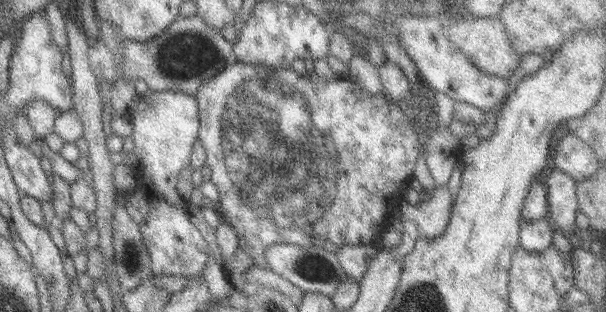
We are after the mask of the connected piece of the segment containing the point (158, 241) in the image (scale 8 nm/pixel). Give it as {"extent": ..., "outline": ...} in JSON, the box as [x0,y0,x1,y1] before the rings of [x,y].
{"extent":[124,89,207,276],"outline":[[[147,89],[138,96],[135,108],[127,119],[131,121],[130,138],[135,155],[135,186],[127,191],[124,208],[137,224],[145,244],[152,276],[198,275],[207,259],[207,244],[192,224],[187,201],[177,193],[179,172],[187,168],[192,145],[197,140],[198,107],[194,96],[183,92],[160,92]]]}

